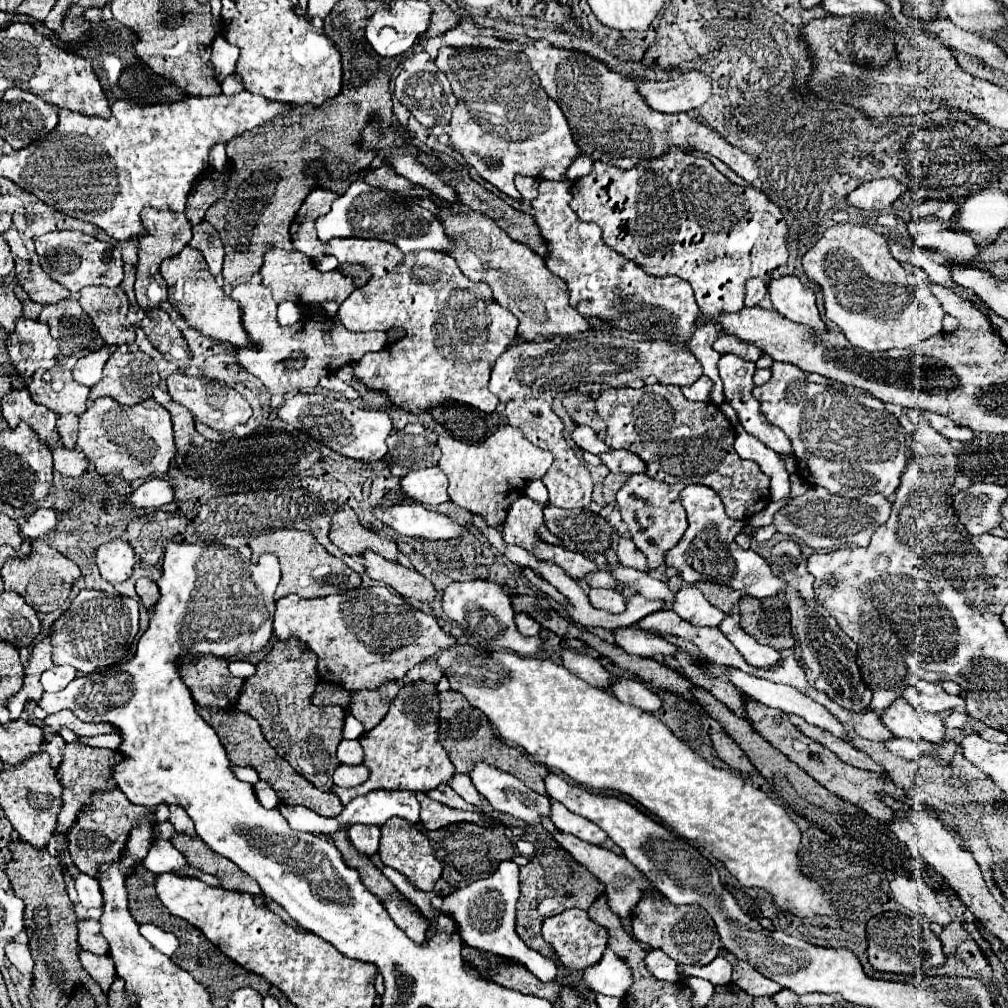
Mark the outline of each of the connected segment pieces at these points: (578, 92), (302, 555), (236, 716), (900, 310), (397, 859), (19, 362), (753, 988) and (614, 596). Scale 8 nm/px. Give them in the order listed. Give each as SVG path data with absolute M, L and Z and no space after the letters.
M544 39L524 45L524 53L530 59L530 67L538 73L548 97L566 113L580 153L590 155L592 161L612 161L618 169L632 169L636 163L660 157L676 145L682 151L702 151L720 159L748 183L758 179L758 165L750 155L732 147L726 139L720 139L720 133L690 119L686 113L666 115L650 109L638 93L636 83L610 71L604 63L584 53L552 47Z
M278 529L270 533L260 533L248 541L252 549L252 559L258 559L260 553L274 553L280 559L281 579L276 589L276 599L286 595L300 595L300 597L326 597L334 593L344 593L348 589L360 587L360 575L354 573L348 565L340 559L330 555L312 533L296 531L296 529Z
M196 705L198 713L204 717L204 721L214 727L214 731L218 733L218 739L222 741L222 747L226 749L230 761L234 765L240 765L240 767L252 767L258 771L258 777L262 781L266 781L268 785L272 785L272 789L276 791L280 803L286 803L286 805L304 805L308 809L312 809L314 813L322 815L322 817L338 817L338 813L342 813L344 805L340 803L340 799L330 791L330 793L324 793L320 789L316 789L312 783L308 783L304 777L300 777L288 761L284 761L270 745L268 741L262 737L262 731L260 731L260 725L254 717L238 711L236 707L234 709L202 709L200 705Z
M844 223L844 225L834 225L828 229L822 239L802 257L802 267L806 275L818 283L824 291L824 301L826 301L826 317L836 323L846 339L864 349L864 351L886 351L894 347L912 347L928 337L936 335L942 331L942 319L944 311L934 299L932 291L928 289L928 283L918 277L908 273L888 251L888 241L884 235L876 233L870 227L864 225L854 225L854 223Z
M392 817L386 825L380 827L380 849L378 855L384 865L402 873L416 889L420 891L434 891L436 881L442 875L442 863L436 859L430 839L418 829L418 825L410 825L410 821L402 821L402 817Z
M20 317L16 331L6 341L10 359L24 379L30 379L36 369L52 369L58 357L58 341L50 335L50 327L36 319Z
M722 951L722 955L724 955L724 957L732 963L732 967L734 967L732 981L734 981L742 991L746 991L748 995L754 995L754 997L772 997L774 993L782 991L782 987L780 987L776 981L770 981L768 977L760 975L754 967L750 967L748 963L736 959L732 953Z
M590 589L590 603L598 609L610 611L610 613L622 613L624 611L624 597L618 591L612 589Z

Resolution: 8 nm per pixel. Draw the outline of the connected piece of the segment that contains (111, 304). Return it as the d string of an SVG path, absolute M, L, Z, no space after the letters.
M84 287L78 301L108 345L134 343L134 327L126 319L128 297L120 287Z

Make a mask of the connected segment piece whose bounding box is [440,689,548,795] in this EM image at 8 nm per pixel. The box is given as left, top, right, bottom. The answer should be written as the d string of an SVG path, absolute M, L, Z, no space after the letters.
M452 689L440 693L440 743L448 751L450 761L454 763L454 767L456 767L458 773L468 773L468 769L474 763L484 761L484 763L490 763L490 765L506 771L506 773L512 773L528 789L532 789L532 791L536 791L540 795L546 793L546 789L544 789L544 777L548 775L548 767L530 761L520 749L504 745L496 737L496 733L494 733L488 717L480 709L472 707L462 693L456 693Z

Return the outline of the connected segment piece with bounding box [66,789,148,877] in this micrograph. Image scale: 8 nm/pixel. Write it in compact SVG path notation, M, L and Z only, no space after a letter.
M100 789L90 795L90 801L80 809L76 823L68 829L68 853L72 857L72 863L80 873L86 873L90 877L98 875L98 867L110 861L118 861L130 829L134 827L134 821L138 821L142 815L146 815L146 807L130 805L130 801L124 797L118 789Z

